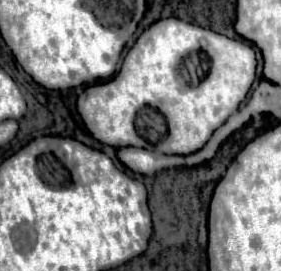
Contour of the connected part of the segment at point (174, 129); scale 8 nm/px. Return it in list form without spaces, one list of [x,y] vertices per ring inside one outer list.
[[[177,17],[161,19],[141,33],[135,45],[123,59],[121,71],[107,83],[91,85],[77,99],[77,111],[87,125],[89,133],[103,145],[111,147],[141,147],[155,143],[155,151],[167,155],[191,155],[199,151],[213,131],[233,115],[241,101],[247,97],[255,81],[257,57],[255,49],[243,41],[229,39],[209,29],[185,23]]]

